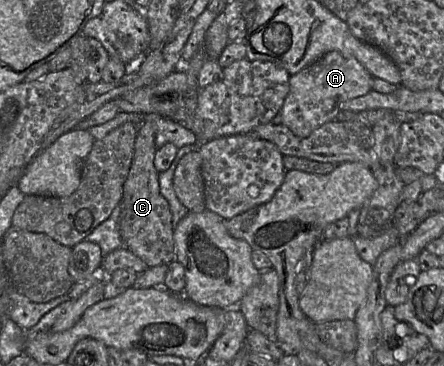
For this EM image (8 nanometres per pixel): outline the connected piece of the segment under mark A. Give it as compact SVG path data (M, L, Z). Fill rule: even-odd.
M332 50L290 76L289 92L280 111L282 123L296 136L306 138L323 124L333 121L342 104L372 90L374 77L354 57Z

